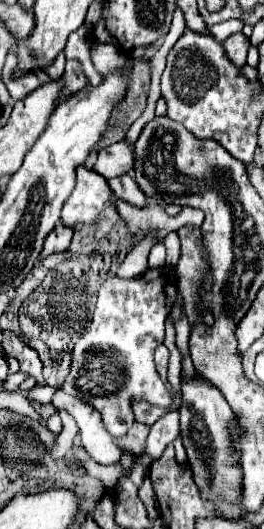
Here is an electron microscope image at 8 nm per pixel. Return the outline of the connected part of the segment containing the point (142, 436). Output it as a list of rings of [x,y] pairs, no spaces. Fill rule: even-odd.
[[[134,423],[134,427],[126,433],[126,435],[122,435],[122,437],[116,437],[114,439],[114,443],[122,449],[122,447],[128,447],[128,449],[132,449],[132,451],[136,451],[136,453],[142,453],[144,451],[144,441],[146,441],[146,437],[148,437],[148,427],[146,425],[142,425],[142,423]]]

